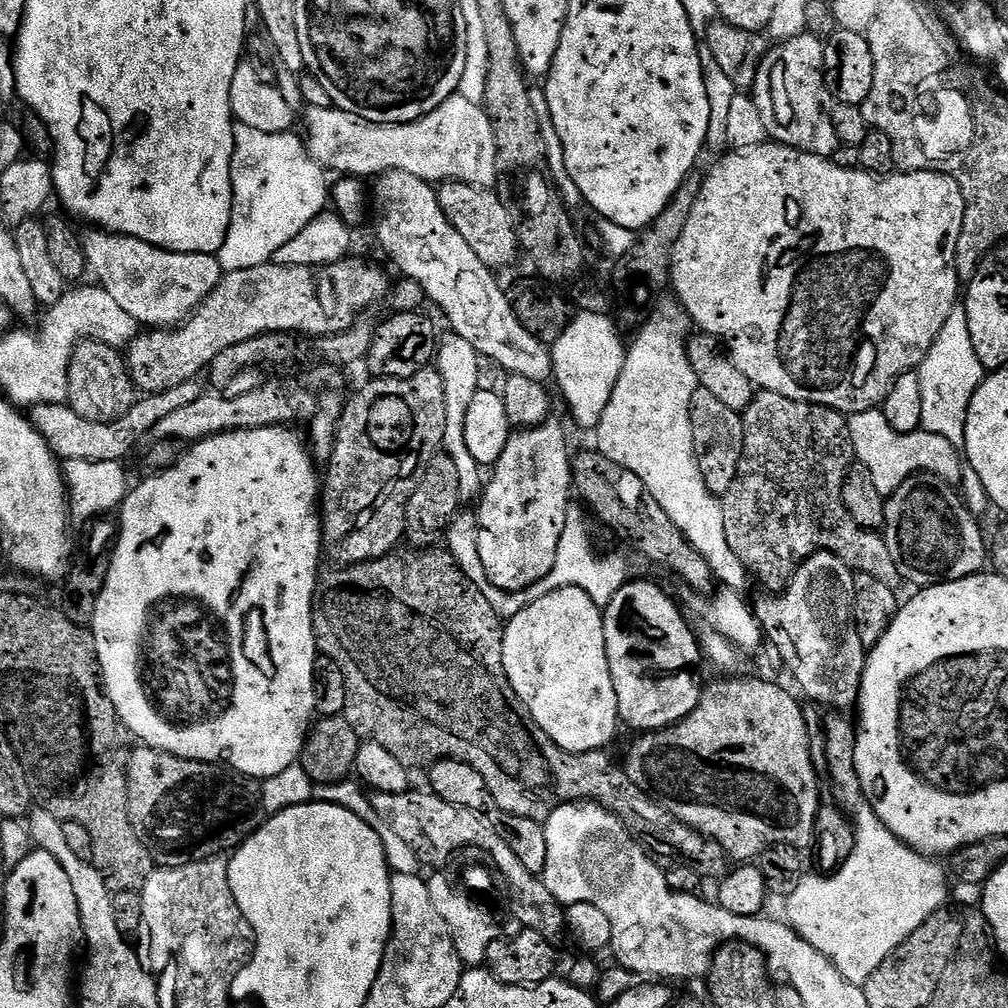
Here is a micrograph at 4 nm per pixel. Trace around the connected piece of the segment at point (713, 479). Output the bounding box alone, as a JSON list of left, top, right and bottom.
[690,386,743,498]

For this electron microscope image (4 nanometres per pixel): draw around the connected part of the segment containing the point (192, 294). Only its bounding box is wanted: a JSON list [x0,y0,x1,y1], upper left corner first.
[83,230,222,329]

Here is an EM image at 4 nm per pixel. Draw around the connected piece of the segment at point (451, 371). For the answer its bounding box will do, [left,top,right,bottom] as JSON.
[434,331,482,502]

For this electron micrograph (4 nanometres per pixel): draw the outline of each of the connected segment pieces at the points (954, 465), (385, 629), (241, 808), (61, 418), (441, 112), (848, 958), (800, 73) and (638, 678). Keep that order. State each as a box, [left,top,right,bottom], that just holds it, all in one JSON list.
[[847,408,966,498],[312,548,730,878],[128,746,266,868],[30,379,202,462],[304,95,496,188],[786,806,948,986],[750,34,841,158],[603,578,702,733]]

